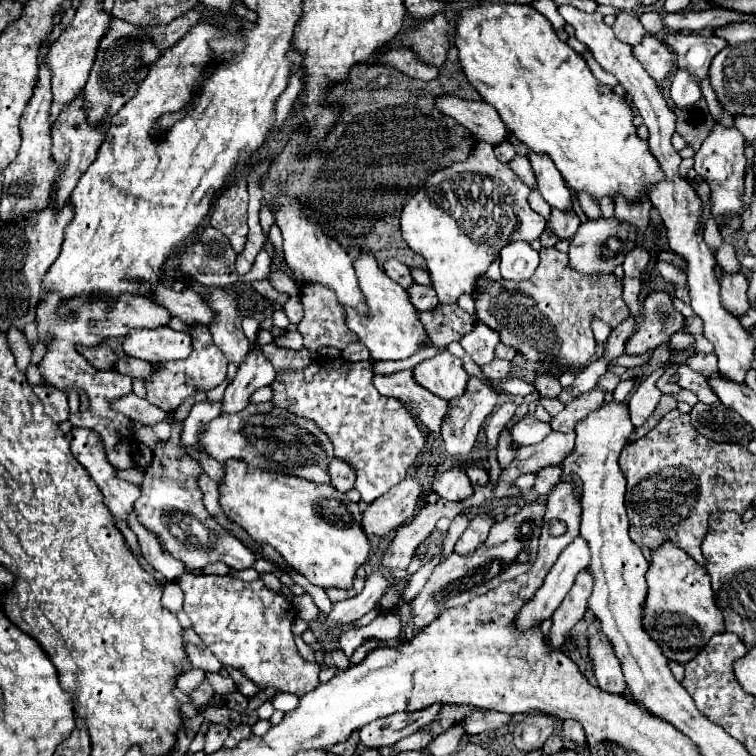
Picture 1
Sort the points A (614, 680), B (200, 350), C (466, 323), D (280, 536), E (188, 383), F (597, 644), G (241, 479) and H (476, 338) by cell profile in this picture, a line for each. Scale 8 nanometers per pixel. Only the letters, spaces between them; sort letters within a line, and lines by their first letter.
A F
B E
C
D G
H

